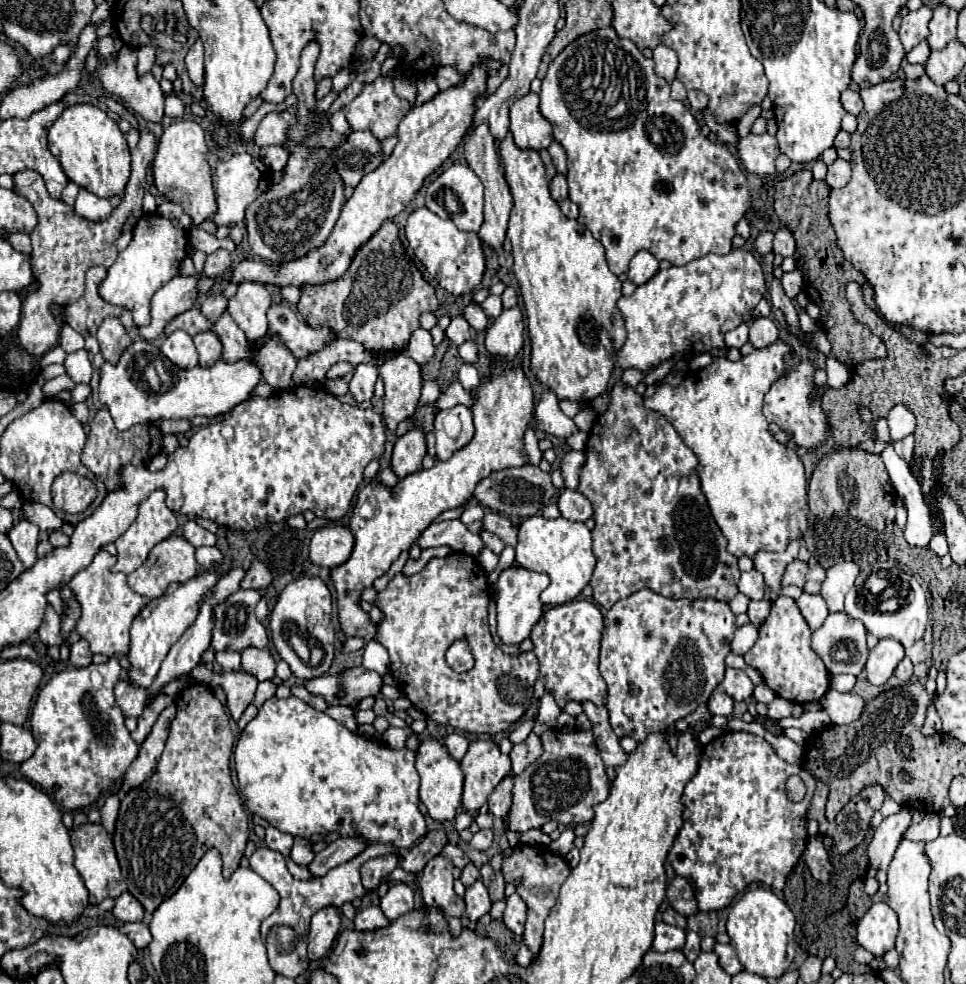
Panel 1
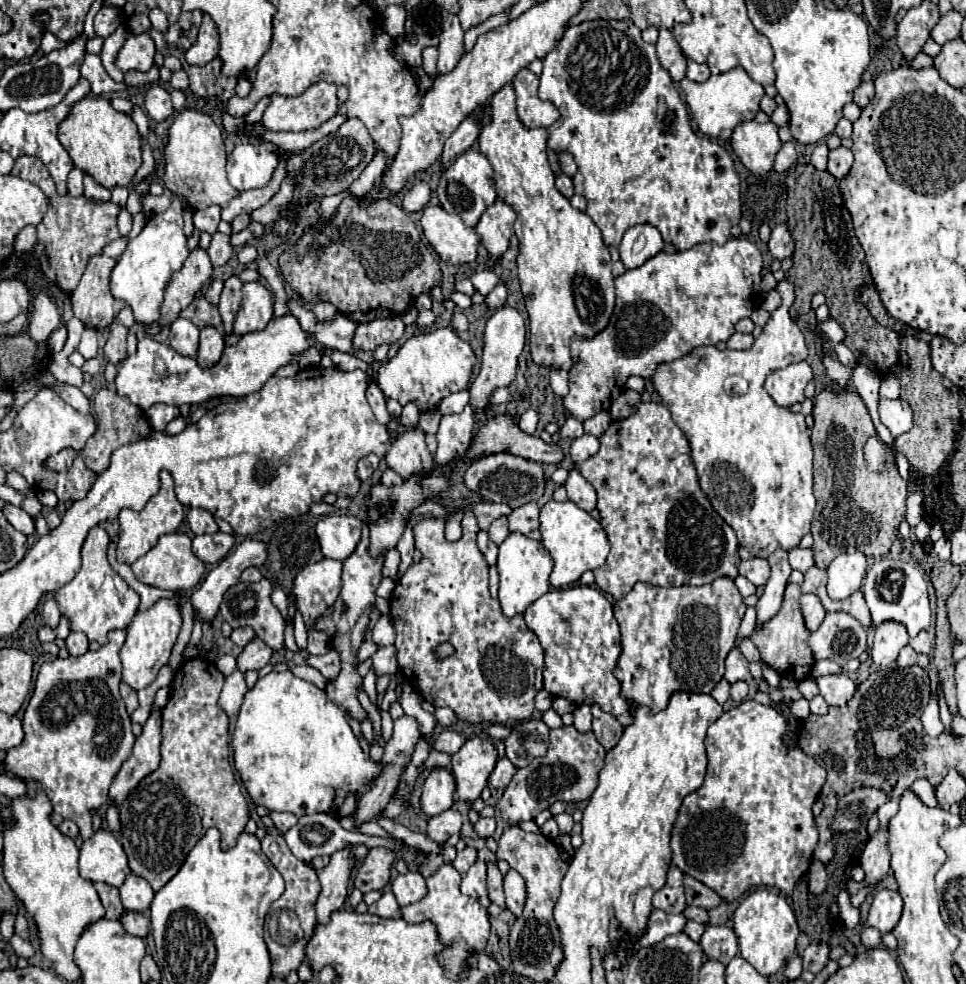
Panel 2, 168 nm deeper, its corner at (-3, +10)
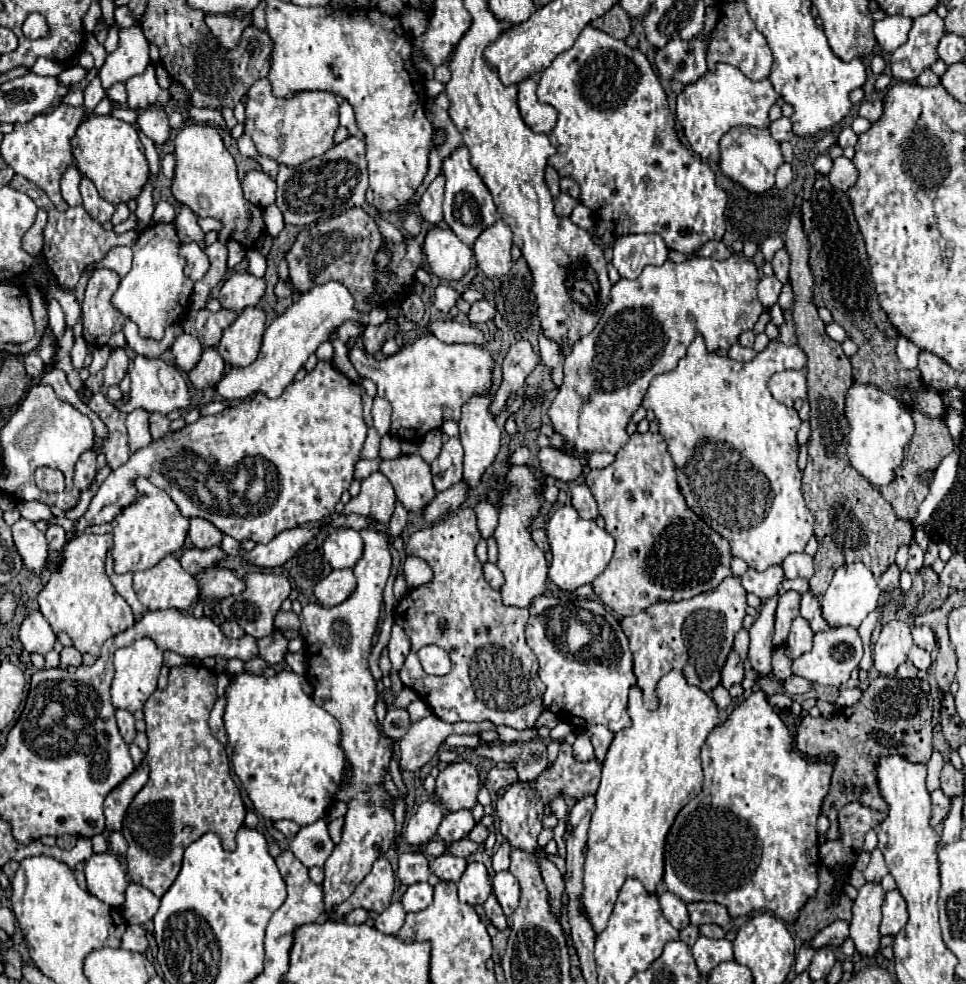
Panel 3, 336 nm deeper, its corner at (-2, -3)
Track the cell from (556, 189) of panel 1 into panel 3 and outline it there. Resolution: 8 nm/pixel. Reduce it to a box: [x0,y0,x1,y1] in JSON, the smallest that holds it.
[554,192,578,216]

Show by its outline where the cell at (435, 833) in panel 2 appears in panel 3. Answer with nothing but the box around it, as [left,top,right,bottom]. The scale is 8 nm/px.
[438,810,476,846]

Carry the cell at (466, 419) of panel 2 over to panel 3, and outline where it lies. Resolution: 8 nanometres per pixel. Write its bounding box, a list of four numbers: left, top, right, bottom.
[432,436,464,492]

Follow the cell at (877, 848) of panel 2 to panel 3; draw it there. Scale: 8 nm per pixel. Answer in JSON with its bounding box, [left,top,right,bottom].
[850,882,884,956]

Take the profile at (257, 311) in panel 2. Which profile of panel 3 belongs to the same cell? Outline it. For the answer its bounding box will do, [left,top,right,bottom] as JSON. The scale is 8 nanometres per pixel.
[218,308,266,366]

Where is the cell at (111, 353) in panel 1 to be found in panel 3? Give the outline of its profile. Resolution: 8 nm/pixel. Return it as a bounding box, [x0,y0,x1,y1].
[104,348,128,386]

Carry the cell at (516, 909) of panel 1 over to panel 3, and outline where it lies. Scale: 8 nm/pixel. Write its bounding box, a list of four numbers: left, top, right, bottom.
[492,872,520,918]

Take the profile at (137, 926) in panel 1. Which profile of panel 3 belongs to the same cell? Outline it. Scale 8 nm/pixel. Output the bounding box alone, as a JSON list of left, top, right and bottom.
[122,926,148,952]

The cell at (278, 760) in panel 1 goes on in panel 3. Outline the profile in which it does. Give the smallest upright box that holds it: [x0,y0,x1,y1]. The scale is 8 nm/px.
[224,672,346,826]

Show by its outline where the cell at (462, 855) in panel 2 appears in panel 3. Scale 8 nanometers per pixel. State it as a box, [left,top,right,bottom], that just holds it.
[434,854,466,882]

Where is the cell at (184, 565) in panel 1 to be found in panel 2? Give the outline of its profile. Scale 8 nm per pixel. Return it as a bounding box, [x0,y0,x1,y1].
[131,533,205,593]

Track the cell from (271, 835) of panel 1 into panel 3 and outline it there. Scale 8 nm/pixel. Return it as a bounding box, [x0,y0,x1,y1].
[274,820,300,836]

